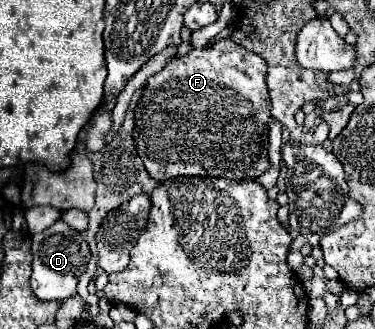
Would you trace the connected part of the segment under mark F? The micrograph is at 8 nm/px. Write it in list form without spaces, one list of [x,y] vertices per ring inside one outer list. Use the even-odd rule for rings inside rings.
[[[231,39],[213,41],[205,49],[193,49],[189,55],[175,57],[165,69],[147,79],[143,97],[135,109],[133,139],[149,175],[165,181],[181,175],[253,179],[257,181],[269,169],[269,119],[271,101],[265,85],[267,63],[261,55],[247,51]]]

